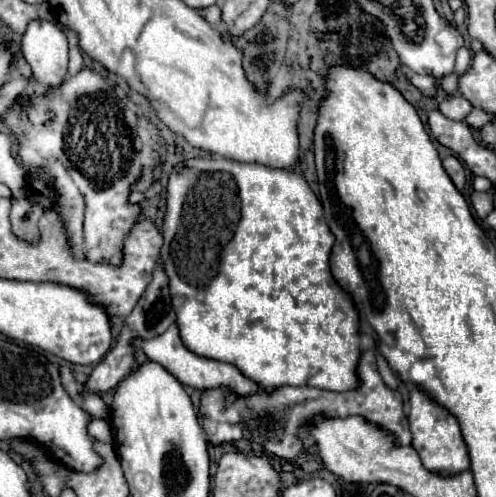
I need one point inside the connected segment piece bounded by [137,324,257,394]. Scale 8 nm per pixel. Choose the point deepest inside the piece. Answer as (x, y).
(167, 350)

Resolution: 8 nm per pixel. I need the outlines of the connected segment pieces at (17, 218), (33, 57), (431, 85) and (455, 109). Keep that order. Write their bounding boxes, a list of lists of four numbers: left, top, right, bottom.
[[10,198,45,244],[23,20,67,88],[411,74,435,96],[437,96,473,120]]

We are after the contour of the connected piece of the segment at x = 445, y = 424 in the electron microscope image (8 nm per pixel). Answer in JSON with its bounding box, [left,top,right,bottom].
[409,388,469,476]

